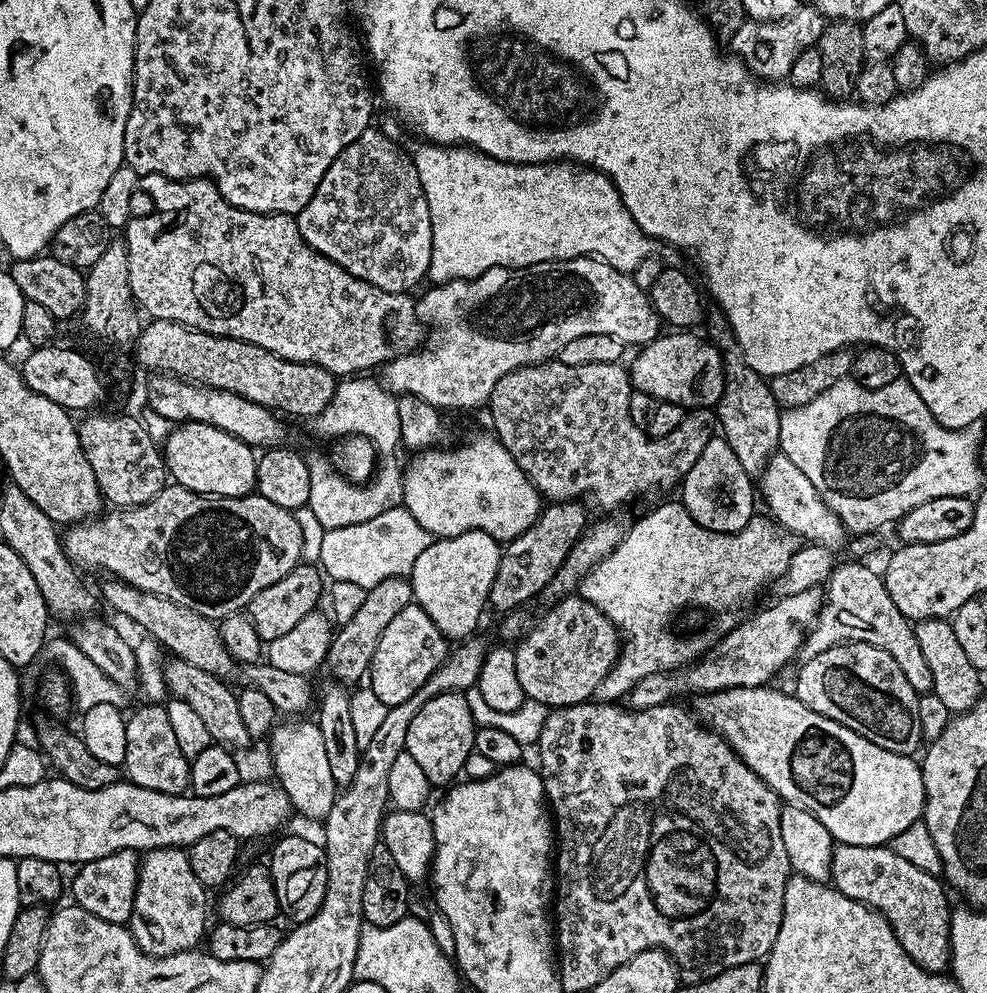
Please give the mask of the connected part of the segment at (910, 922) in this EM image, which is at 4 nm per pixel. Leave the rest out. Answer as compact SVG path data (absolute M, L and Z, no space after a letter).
M836 844L832 850L830 883L846 894L846 898L861 900L868 908L882 913L886 922L890 922L898 942L902 942L906 954L910 954L918 966L927 972L938 973L949 967L952 912L948 908L948 896L944 893L945 885L937 877L926 874L926 870L918 870L918 866L906 862L906 858L890 846Z

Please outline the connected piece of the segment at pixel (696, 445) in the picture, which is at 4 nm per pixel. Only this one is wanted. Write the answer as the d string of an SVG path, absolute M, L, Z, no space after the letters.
M559 358L546 360L542 364L527 364L518 370L510 370L502 379L497 382L492 391L490 409L492 408L492 424L494 435L497 440L506 446L506 450L522 466L522 470L528 475L528 481L539 490L541 497L548 502L559 502L561 500L574 500L583 502L589 509L597 508L600 514L612 514L619 504L628 504L647 492L656 492L659 488L672 488L681 483L684 475L698 462L702 450L706 450L706 442L714 438L714 412L712 408L693 408L678 422L678 430L670 430L665 436L649 436L645 429L634 424L630 417L630 398L634 389L632 387L631 373L621 364L616 363L594 363L593 365L566 366Z

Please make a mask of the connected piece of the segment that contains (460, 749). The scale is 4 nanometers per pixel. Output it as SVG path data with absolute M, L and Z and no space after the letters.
M454 691L440 692L423 704L418 714L414 714L410 730L406 730L404 751L410 754L410 758L416 759L429 785L448 786L457 779L456 775L459 777L463 773L466 758L474 750L472 743L477 727L472 721L467 695Z

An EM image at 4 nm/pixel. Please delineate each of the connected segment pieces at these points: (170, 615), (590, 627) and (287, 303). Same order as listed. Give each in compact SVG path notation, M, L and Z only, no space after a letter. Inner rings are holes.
M108 578L105 582L104 600L114 611L121 612L126 619L141 624L145 628L144 632L155 640L161 649L172 651L169 653L175 659L190 662L190 666L198 666L201 670L221 678L231 677L231 672L238 668L237 661L232 659L232 655L222 642L219 627L202 614L186 606L178 606L178 602L170 602L170 598L143 592L124 580L115 578Z
M583 595L564 596L549 608L552 609L542 613L536 625L533 628L531 625L515 645L518 682L522 682L527 699L542 702L549 709L591 701L598 682L616 664L616 657L622 651L622 634Z
M141 176L140 188L142 189L143 195L145 192L145 194L148 195L150 199L152 199L152 204L154 207L156 207L156 209L154 209L153 212L146 213L145 216L140 216L140 214L133 215L132 219L128 221L126 227L123 229L122 239L124 241L124 245L128 247L128 265L130 266L130 290L132 291L132 296L135 298L137 305L139 305L139 307L143 309L143 311L147 313L147 315L151 317L151 319L176 320L178 321L178 323L184 324L188 328L197 328L200 332L209 332L210 334L214 334L215 336L229 336L230 338L234 338L235 340L245 340L246 342L250 342L254 346L262 346L262 350L278 354L279 356L281 356L282 358L286 358L290 362L302 362L303 364L322 366L322 370L331 372L332 375L337 378L347 378L357 374L364 374L369 371L367 368L377 367L376 369L379 369L381 366L387 364L388 361L393 360L398 356L405 356L405 354L414 351L416 348L419 348L420 345L424 343L426 339L426 329L424 327L424 323L418 318L418 314L416 313L416 300L413 299L413 297L411 297L408 292L387 292L386 290L382 290L378 286L374 286L370 282L366 282L362 278L358 278L354 274L350 274L342 266L338 266L330 258L326 258L325 256L323 256L322 253L316 252L302 238L297 217L287 216L286 214L278 214L277 212L244 212L243 210L241 210L241 208L235 208L234 206L230 206L226 202L226 198L222 198L222 194L220 193L220 191L218 191L218 189L216 189L216 185L207 178L201 178L198 180L171 180L170 178L166 178L165 176Z

